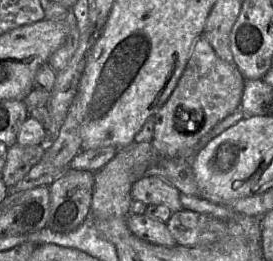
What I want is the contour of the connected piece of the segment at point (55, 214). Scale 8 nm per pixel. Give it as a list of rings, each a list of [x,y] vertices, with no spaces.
[[[67,169],[50,185],[48,227],[60,233],[76,230],[90,217],[95,173]]]

